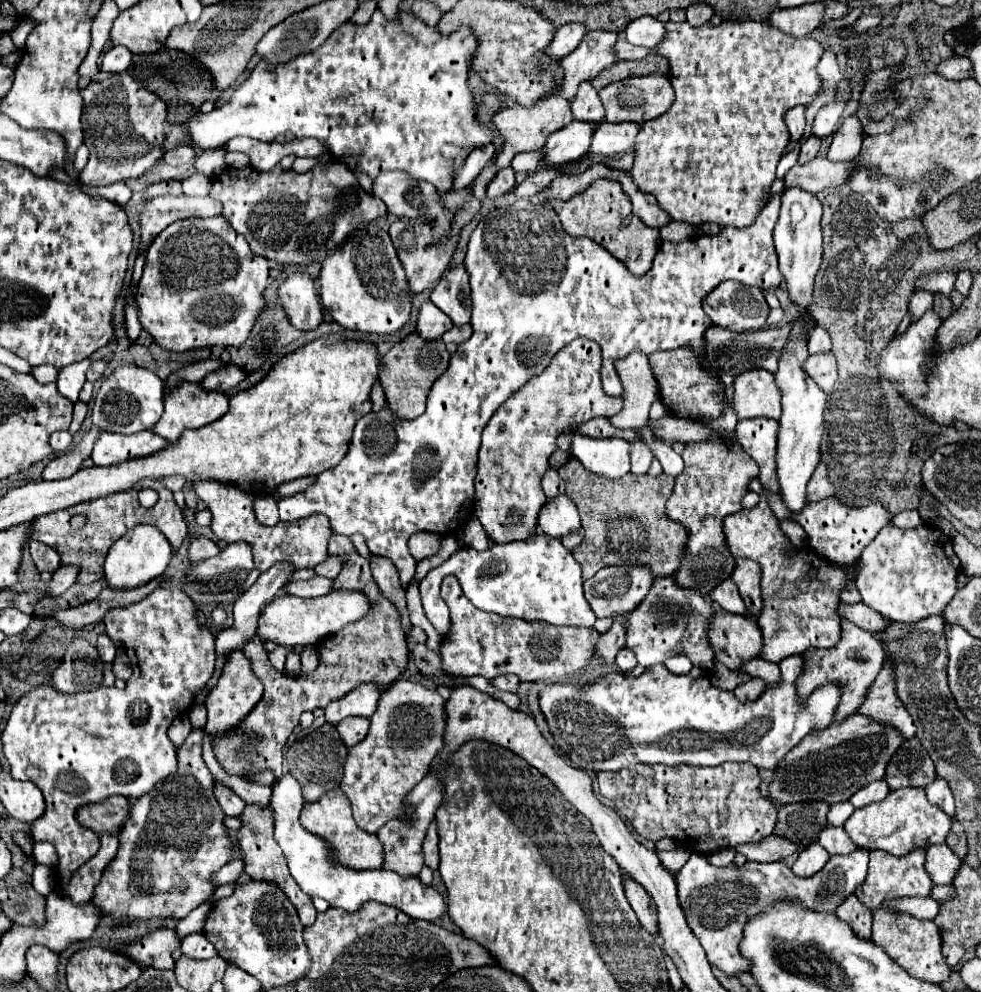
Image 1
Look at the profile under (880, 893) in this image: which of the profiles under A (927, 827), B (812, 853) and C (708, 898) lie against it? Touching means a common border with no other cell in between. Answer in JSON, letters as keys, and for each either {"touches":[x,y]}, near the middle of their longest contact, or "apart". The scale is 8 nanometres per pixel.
{"A":{"touches":[898,855]},"B":"apart","C":{"touches":[866,873]}}

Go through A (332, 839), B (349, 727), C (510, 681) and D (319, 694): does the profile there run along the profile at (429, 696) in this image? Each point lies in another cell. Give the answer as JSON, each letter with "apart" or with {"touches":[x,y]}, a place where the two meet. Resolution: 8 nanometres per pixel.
{"A":{"touches":[352,813]},"B":{"touches":[364,737]},"C":"apart","D":{"touches":[393,682]}}

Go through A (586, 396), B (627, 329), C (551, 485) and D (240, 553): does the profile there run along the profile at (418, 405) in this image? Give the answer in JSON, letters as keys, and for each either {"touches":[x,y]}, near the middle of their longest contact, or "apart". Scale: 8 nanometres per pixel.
{"A":"apart","B":{"touches":[427,397]},"C":"apart","D":"apart"}

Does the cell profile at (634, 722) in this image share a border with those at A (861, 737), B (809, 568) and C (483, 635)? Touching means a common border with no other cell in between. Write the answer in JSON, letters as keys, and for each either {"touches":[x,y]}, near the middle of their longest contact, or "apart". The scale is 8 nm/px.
{"A":{"touches":[799,742]},"B":{"touches":[789,656]},"C":{"touches":[556,682]}}

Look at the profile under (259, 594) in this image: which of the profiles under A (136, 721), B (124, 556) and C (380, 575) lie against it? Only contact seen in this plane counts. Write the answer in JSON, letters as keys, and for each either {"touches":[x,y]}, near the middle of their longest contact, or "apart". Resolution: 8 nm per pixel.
{"A":{"touches":[214,648]},"B":"apart","C":"apart"}

